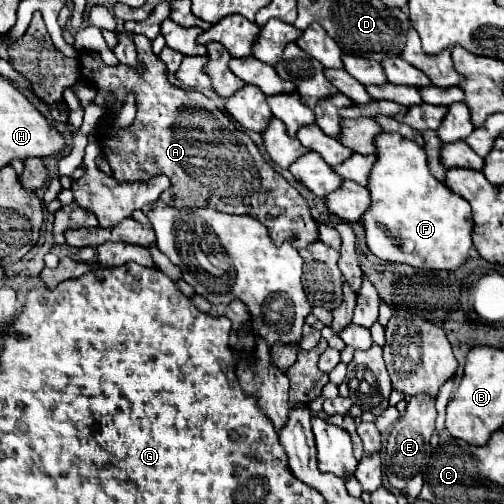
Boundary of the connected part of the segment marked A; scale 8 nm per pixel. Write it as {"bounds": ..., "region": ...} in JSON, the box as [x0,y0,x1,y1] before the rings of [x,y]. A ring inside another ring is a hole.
{"bounds":[80,35,318,249],"region":[[[134,35],[134,45],[136,45],[138,61],[142,63],[142,73],[138,73],[134,67],[122,65],[122,63],[108,67],[98,53],[86,53],[86,55],[80,53],[80,63],[82,63],[82,73],[86,75],[86,85],[96,89],[94,103],[98,107],[102,107],[102,111],[104,111],[104,117],[100,119],[98,143],[100,143],[102,155],[106,157],[106,161],[112,167],[112,175],[118,181],[148,181],[154,175],[166,175],[166,177],[170,177],[174,187],[180,185],[180,193],[186,191],[188,207],[192,207],[192,205],[214,207],[214,209],[226,211],[226,213],[238,213],[238,215],[248,213],[252,217],[258,217],[258,221],[262,221],[268,227],[270,237],[276,245],[282,245],[284,241],[288,241],[288,243],[292,243],[292,247],[302,249],[302,247],[308,247],[312,241],[316,241],[318,225],[312,219],[304,197],[280,173],[276,173],[268,165],[268,161],[256,147],[256,143],[246,133],[236,129],[234,121],[226,113],[222,113],[214,105],[214,101],[210,101],[204,93],[200,93],[200,91],[188,93],[180,87],[170,85],[170,81],[166,77],[166,65],[160,61],[160,57],[156,57],[152,53],[150,39],[146,39],[144,35]],[[130,93],[136,97],[136,119],[132,125],[116,131],[118,113],[124,107],[126,97]],[[108,95],[114,97],[114,103],[106,101]]]}

